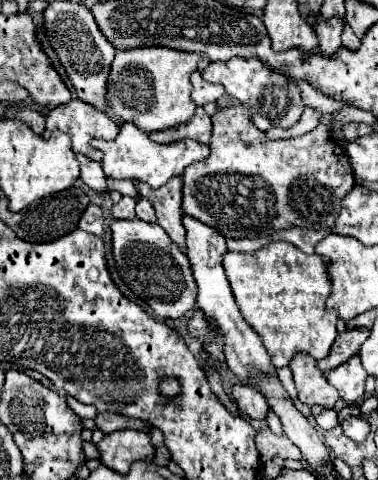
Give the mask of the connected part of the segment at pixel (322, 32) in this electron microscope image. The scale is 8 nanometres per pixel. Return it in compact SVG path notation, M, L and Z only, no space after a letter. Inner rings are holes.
M332 16L330 20L324 20L322 24L318 24L318 28L314 30L316 36L318 36L318 42L320 42L320 50L322 54L332 54L336 52L336 48L340 48L340 34L342 34L342 28L344 28L344 20L340 16Z

